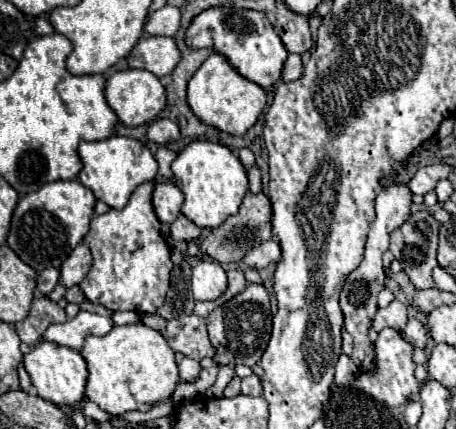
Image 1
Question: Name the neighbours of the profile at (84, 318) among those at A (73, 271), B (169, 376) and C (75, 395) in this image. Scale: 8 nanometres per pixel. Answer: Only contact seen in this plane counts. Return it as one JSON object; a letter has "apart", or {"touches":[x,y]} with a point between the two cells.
{"A":"apart","B":{"touches":[95,335]},"C":{"touches":[59,344]}}

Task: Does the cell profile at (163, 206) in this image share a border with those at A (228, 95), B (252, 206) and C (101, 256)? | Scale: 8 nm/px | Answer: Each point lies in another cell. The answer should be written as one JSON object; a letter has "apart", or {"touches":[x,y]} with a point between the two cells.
{"A":"apart","B":"apart","C":{"touches":[152,205]}}

